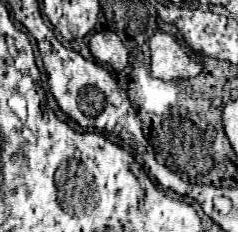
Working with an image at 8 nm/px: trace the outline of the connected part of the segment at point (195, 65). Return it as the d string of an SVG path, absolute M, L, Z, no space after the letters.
M157 31L149 43L151 49L151 75L163 81L189 79L203 71L199 57L191 55L175 35Z

